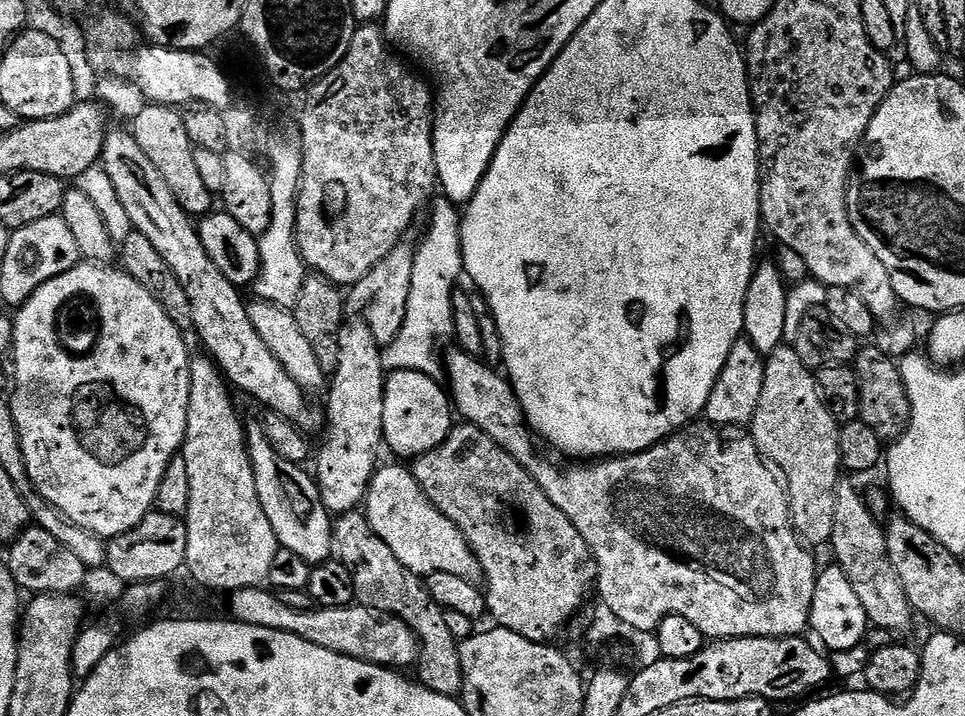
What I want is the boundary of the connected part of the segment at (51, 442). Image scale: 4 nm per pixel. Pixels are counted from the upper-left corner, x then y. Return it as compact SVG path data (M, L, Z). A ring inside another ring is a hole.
M81 262L76 264L66 274L58 274L58 278L50 278L26 301L19 305L18 311L13 317L14 338L12 339L12 359L14 358L14 390L10 392L10 403L12 405L12 421L16 423L16 433L20 439L20 449L24 455L25 470L28 472L28 480L35 492L68 521L69 524L77 524L82 530L86 530L91 536L98 536L107 542L113 536L120 536L124 532L134 530L142 518L153 511L158 494L158 486L162 482L162 474L166 474L166 466L170 466L172 460L177 459L181 451L186 434L187 407L190 404L190 376L191 359L188 354L188 344L184 341L185 333L150 298L150 290L146 286L138 286L134 278L116 266L105 266L103 264L90 264ZM72 292L92 292L96 300L100 300L100 312L104 312L104 329L100 331L100 338L96 341L91 352L86 356L71 355L64 356L60 348L56 348L56 340L52 340L52 312L60 308L60 300L64 296L72 296Z

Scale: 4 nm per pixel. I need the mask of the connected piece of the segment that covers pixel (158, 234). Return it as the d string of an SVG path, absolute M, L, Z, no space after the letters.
M109 131L105 135L102 167L106 170L106 174L114 186L114 194L118 194L118 202L122 202L126 214L130 214L133 229L141 232L153 244L154 250L158 250L158 254L162 254L162 262L166 262L166 266L170 266L170 270L174 270L174 278L178 278L178 282L182 282L182 290L186 290L186 298L190 298L192 328L200 335L200 340L204 343L203 351L215 361L227 383L233 389L241 388L246 395L253 396L260 404L265 404L265 409L268 412L276 412L305 434L312 434L319 424L320 428L321 413L319 416L304 401L305 389L300 388L298 382L294 382L294 378L290 378L290 374L286 374L286 370L278 362L278 358L274 358L274 354L270 354L270 350L262 342L258 330L254 330L254 326L250 322L248 304L240 297L243 296L241 289L237 288L235 284L231 284L226 278L226 274L222 274L222 270L218 270L218 266L214 266L214 262L210 262L210 258L206 254L206 246L202 246L200 241L200 234L193 217L184 212L182 206L178 206L174 194L170 194L170 186L166 186L166 182L162 182L162 174L158 174L158 170L154 170L154 162L150 162L150 158L146 158L146 154L142 154L142 146L138 146L131 131Z

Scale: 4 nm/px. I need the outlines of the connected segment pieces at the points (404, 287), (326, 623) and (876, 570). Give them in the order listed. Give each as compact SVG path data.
M408 242L397 244L378 266L370 270L357 284L351 285L346 296L346 308L353 317L359 318L369 328L377 343L386 346L394 342L402 322L406 318L406 301L410 298L410 278L414 278L414 248Z
M263 587L233 591L230 596L232 598L231 619L239 620L240 623L249 624L250 626L262 626L266 630L282 630L286 634L294 634L314 646L322 646L322 650L334 650L334 654L342 654L346 658L370 662L383 668L408 670L415 665L416 658L419 655L419 644L416 641L416 636L405 623L397 619L396 616L389 615L388 612L379 612L377 608L365 608L359 602L347 604L344 608L316 606L311 612L303 612L302 610L292 610L285 603L278 602L275 591L264 591Z
M847 482L837 484L834 530L830 541L830 549L836 555L835 563L845 572L854 594L858 594L858 600L868 615L869 625L899 634L911 630L914 613L902 584L898 582L898 574L894 574L894 566L890 566L884 528L880 523L869 511L867 499L861 493L859 496Z

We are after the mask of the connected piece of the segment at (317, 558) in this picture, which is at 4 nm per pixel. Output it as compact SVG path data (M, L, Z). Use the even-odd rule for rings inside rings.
M263 427L247 429L247 451L253 464L257 480L258 498L261 507L277 536L279 547L294 550L310 566L323 564L332 556L333 517L320 500L319 487L311 475L303 471L301 465L286 462L268 445Z

